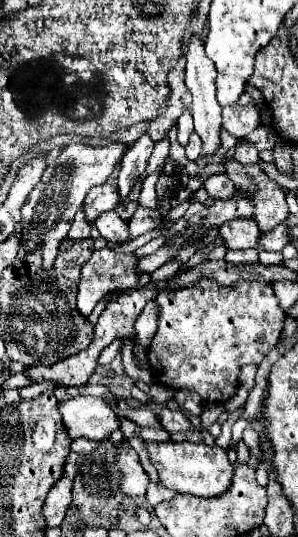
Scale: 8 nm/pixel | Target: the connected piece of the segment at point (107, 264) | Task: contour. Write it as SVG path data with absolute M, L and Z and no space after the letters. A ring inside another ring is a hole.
M107 247L93 251L91 259L81 269L77 291L79 313L87 317L105 293L135 287L139 281L137 263L139 257L135 253L117 253Z

